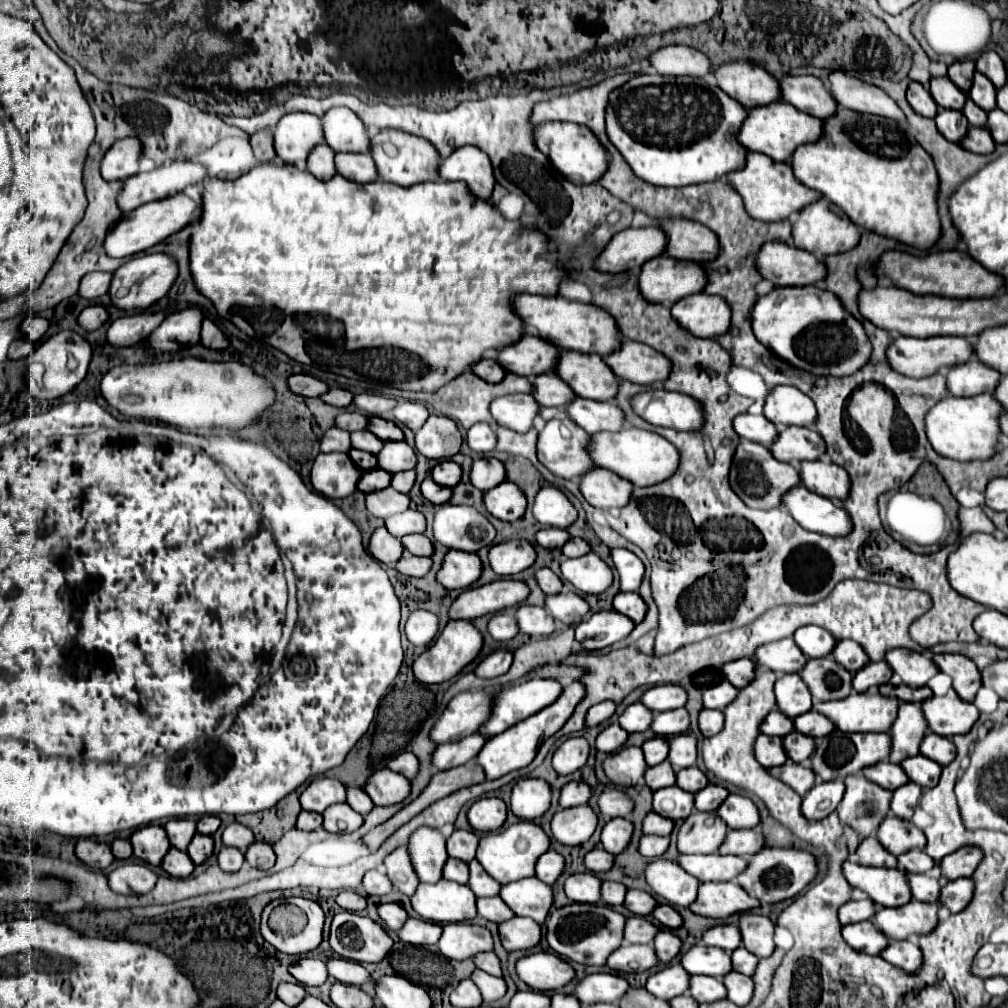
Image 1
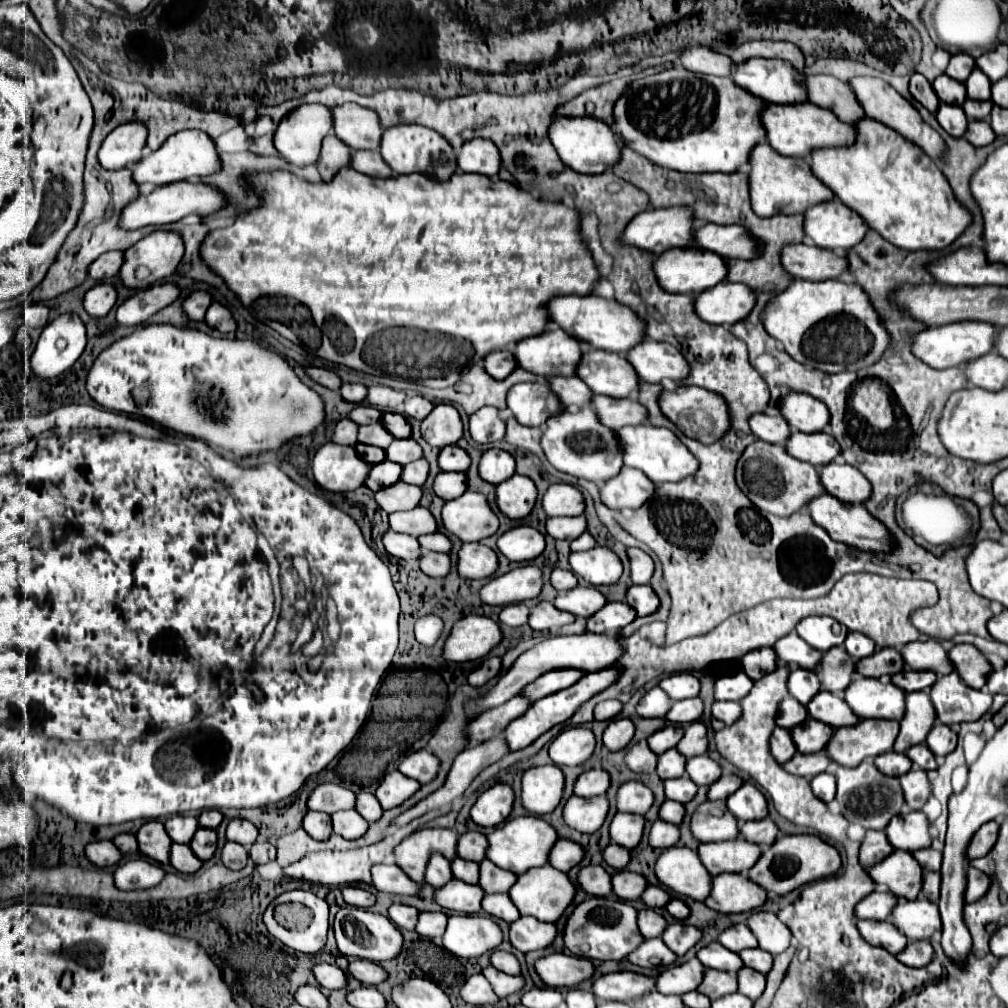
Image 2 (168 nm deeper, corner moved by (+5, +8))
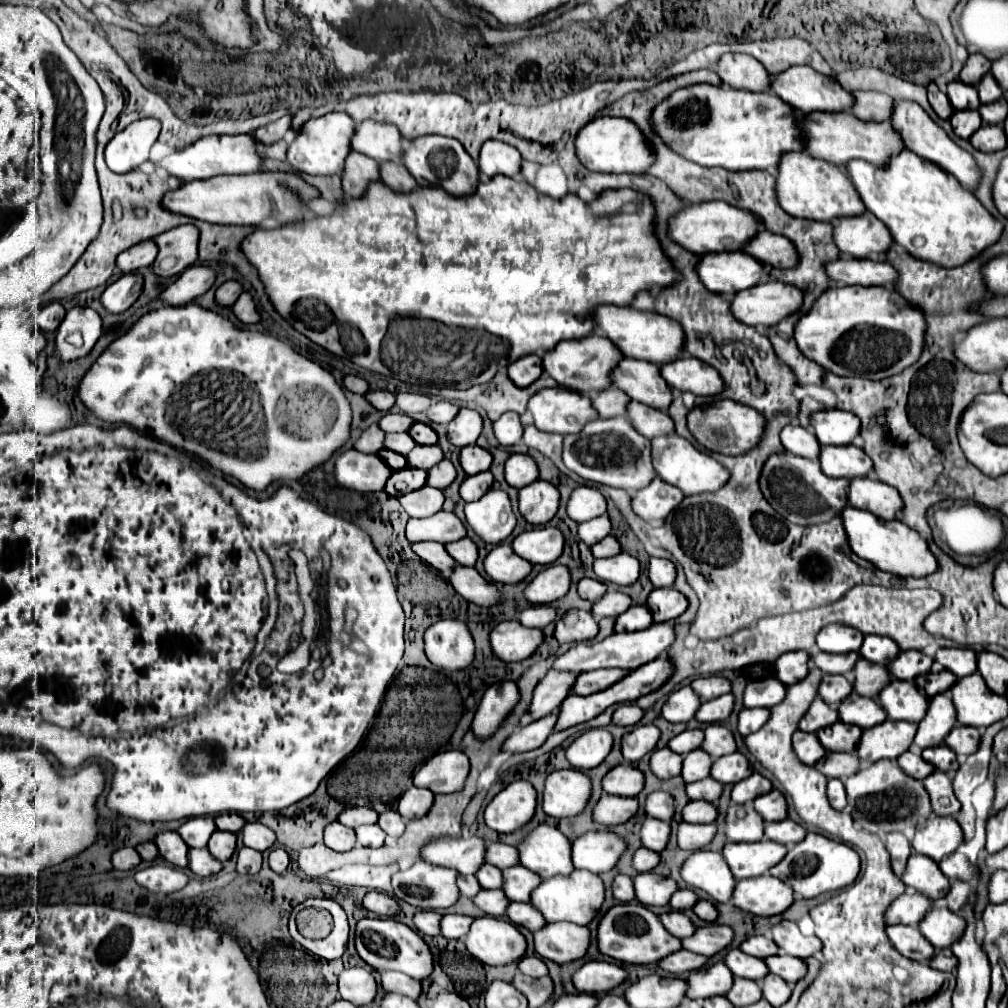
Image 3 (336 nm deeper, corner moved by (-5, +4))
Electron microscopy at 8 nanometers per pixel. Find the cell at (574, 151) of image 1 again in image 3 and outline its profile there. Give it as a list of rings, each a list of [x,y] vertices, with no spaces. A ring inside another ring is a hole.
[[[596,117],[576,135],[576,155],[588,171],[598,173],[634,173],[642,175],[652,165],[652,151],[646,145],[642,131],[628,119]]]

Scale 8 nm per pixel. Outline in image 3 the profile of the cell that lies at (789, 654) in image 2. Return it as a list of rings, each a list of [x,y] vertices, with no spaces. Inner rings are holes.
[[[824,651],[810,653],[810,661],[822,671],[822,673],[840,673],[848,675],[852,671],[852,661],[856,661],[858,653],[844,653],[844,655],[832,655]]]

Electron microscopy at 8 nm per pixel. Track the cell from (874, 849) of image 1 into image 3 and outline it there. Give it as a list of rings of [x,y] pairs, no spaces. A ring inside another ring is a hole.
[[[888,833],[886,835],[886,849],[890,853],[890,867],[896,877],[904,873],[904,865],[912,853],[910,841],[902,833]]]

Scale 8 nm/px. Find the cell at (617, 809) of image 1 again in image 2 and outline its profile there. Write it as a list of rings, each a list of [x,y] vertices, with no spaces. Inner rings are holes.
[[[628,781],[618,789],[618,811],[644,815],[652,803],[654,793],[650,793],[650,789],[640,781]]]

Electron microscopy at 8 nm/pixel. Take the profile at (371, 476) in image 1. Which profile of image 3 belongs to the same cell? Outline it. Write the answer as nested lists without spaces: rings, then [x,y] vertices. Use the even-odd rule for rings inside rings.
[[[404,467],[404,469],[392,471],[392,477],[386,481],[384,491],[392,497],[402,497],[404,493],[420,489],[424,483],[426,483],[426,471]]]

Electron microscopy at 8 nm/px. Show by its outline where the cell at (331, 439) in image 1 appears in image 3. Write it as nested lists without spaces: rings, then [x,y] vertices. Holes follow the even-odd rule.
[[[370,425],[370,427],[364,429],[364,433],[356,439],[354,447],[356,447],[356,451],[362,451],[362,453],[378,453],[378,451],[384,447],[382,441],[384,441],[382,429],[380,429],[378,425]]]

